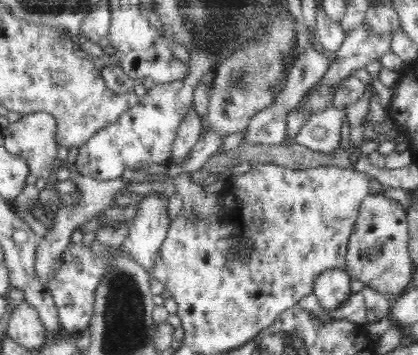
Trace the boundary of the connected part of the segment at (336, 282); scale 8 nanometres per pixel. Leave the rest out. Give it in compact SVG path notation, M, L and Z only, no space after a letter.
M330 268L320 275L314 284L313 294L316 295L322 308L334 310L342 306L342 302L346 302L353 294L350 290L352 280L345 269Z

